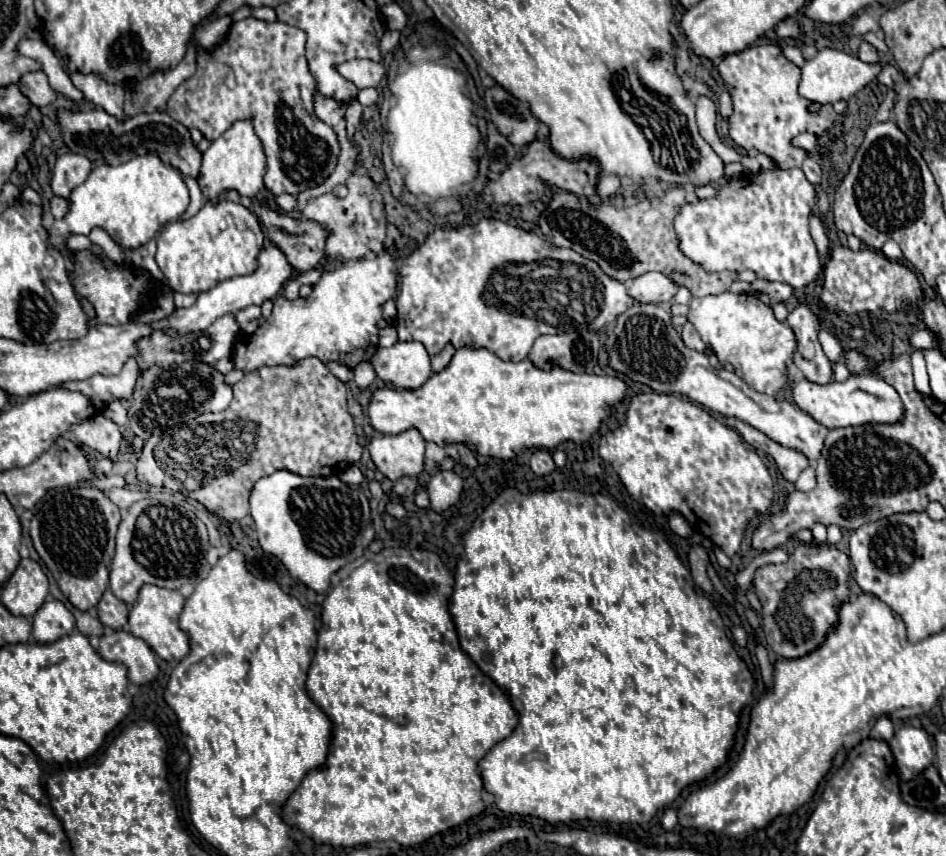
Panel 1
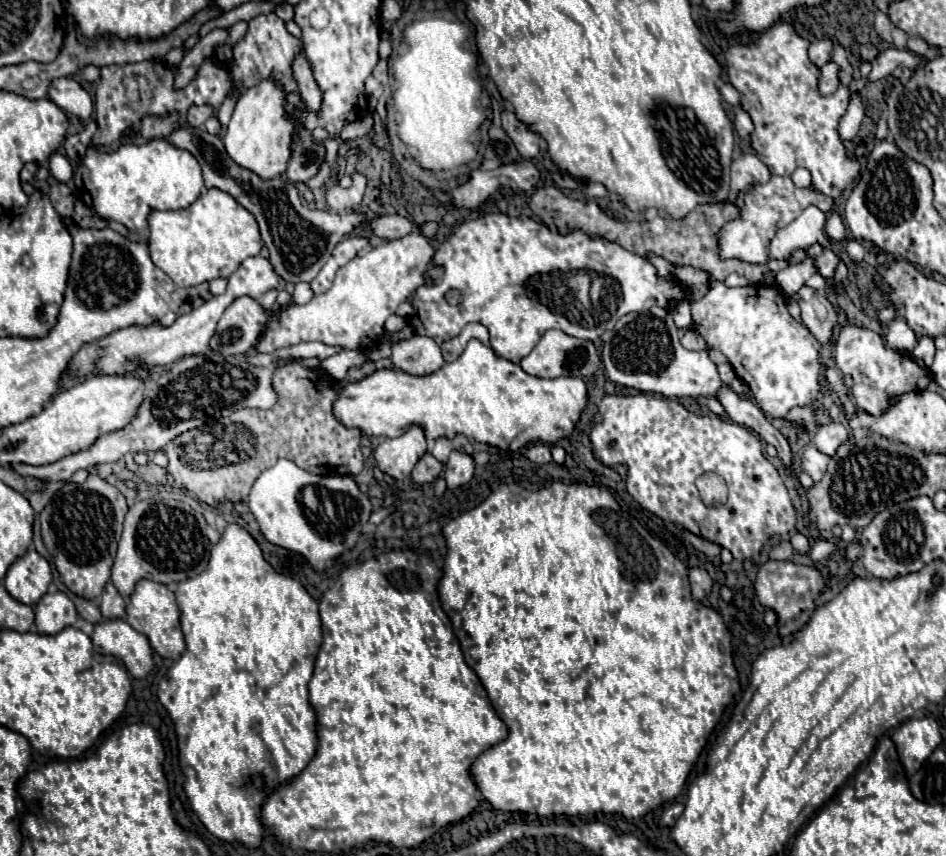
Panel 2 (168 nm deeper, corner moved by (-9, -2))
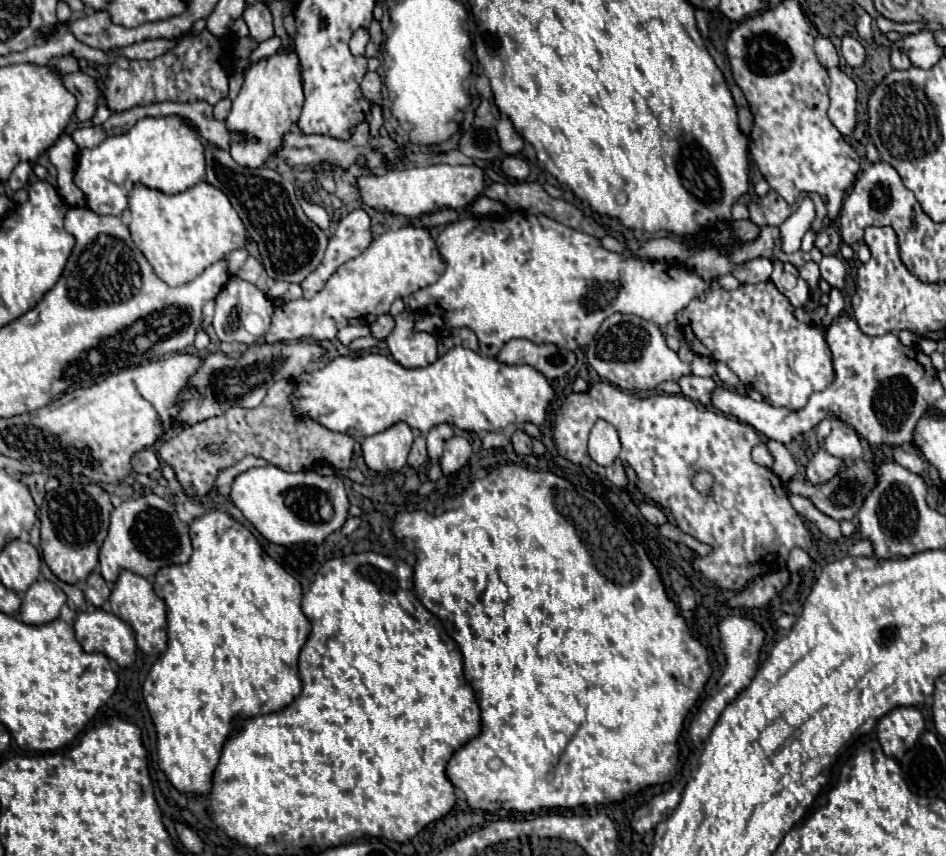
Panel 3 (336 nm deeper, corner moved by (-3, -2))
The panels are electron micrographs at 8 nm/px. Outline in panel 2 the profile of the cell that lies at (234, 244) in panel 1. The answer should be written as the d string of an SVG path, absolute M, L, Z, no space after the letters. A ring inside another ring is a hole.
M204 189L186 209L150 211L148 247L156 267L176 285L192 287L216 277L230 277L246 257L260 253L262 241L254 215L238 205L232 195L220 189Z

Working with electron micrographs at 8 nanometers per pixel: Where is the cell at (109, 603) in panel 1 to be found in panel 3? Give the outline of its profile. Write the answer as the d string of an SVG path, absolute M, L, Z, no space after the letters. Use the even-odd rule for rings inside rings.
M92 571L90 577L86 579L86 585L84 585L86 601L88 601L92 607L100 609L100 607L108 601L110 593L112 593L112 591L110 591L108 583L102 579L102 575L100 575L98 571Z

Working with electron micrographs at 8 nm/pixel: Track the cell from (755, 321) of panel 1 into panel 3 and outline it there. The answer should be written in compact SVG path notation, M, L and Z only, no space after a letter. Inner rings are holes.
M772 281L740 285L738 289L732 291L726 291L714 283L706 291L704 299L692 299L690 305L676 315L676 321L682 325L684 337L688 341L688 315L690 315L690 349L698 355L724 361L742 381L752 383L756 391L764 395L764 401L768 405L802 409L814 391L822 391L834 381L834 369L824 333L812 325L796 321L792 311L794 307L790 305L790 301L786 301L786 297L782 297L782 293L774 287Z

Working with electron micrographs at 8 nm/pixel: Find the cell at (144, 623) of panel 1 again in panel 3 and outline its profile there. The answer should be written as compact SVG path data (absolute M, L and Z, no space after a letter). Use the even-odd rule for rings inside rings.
M122 571L112 589L112 595L110 595L110 607L116 617L126 621L134 629L136 645L140 651L144 651L146 655L156 655L156 657L166 651L166 641L168 641L166 603L154 593L154 587L148 579L136 575L132 571Z

